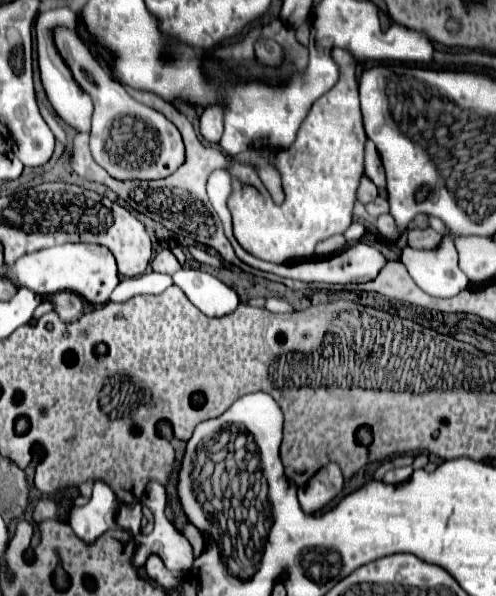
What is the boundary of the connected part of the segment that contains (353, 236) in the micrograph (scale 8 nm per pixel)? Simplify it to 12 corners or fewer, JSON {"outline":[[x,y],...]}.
{"outline":[[353,220],[345,234],[347,244],[358,242],[365,227]]}

